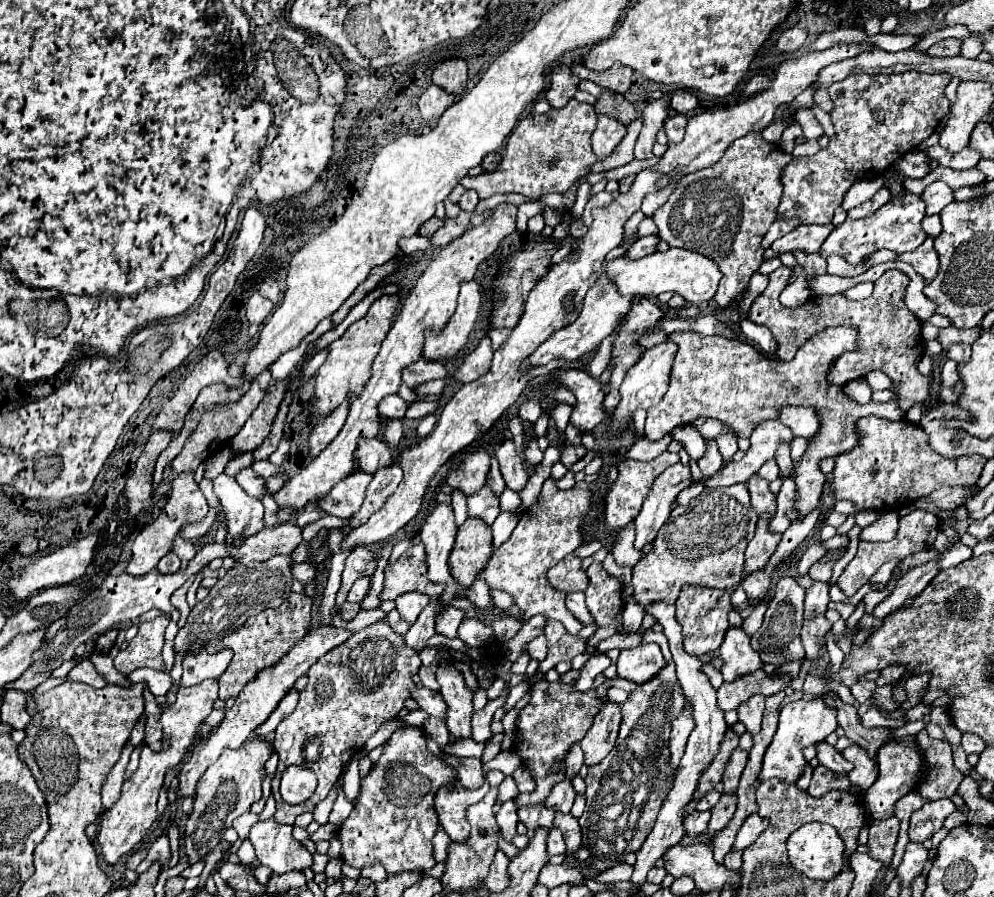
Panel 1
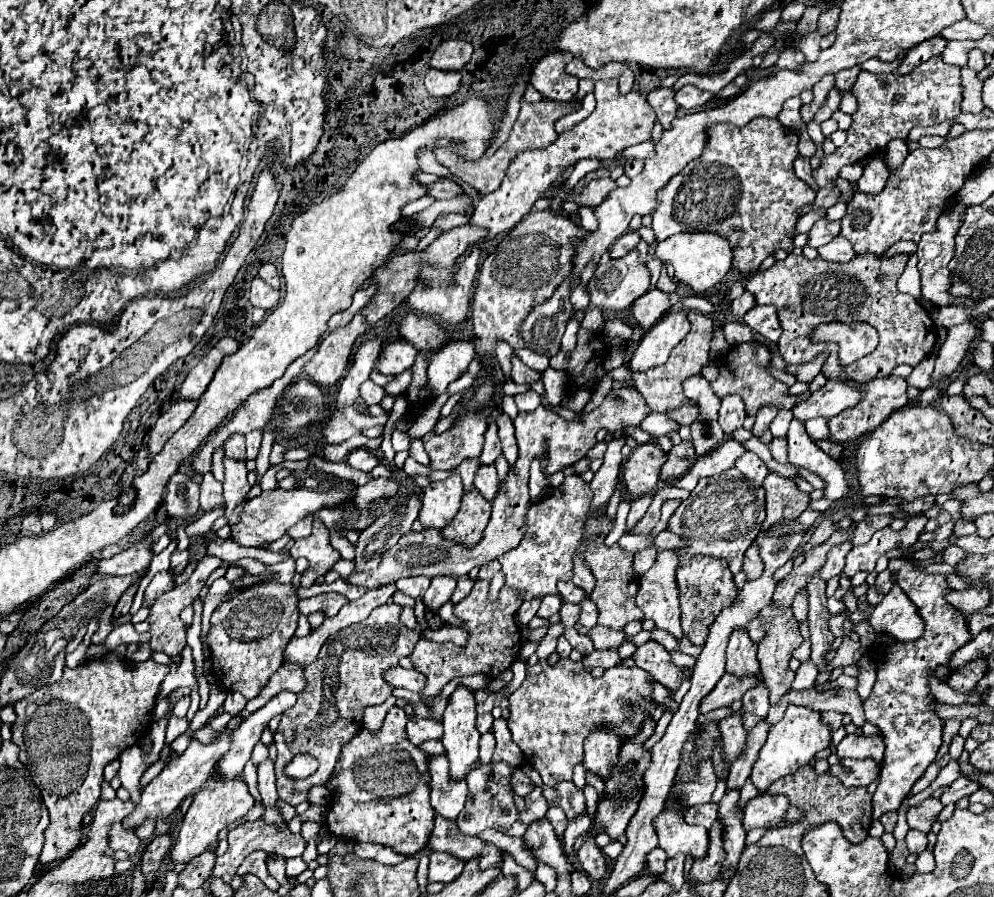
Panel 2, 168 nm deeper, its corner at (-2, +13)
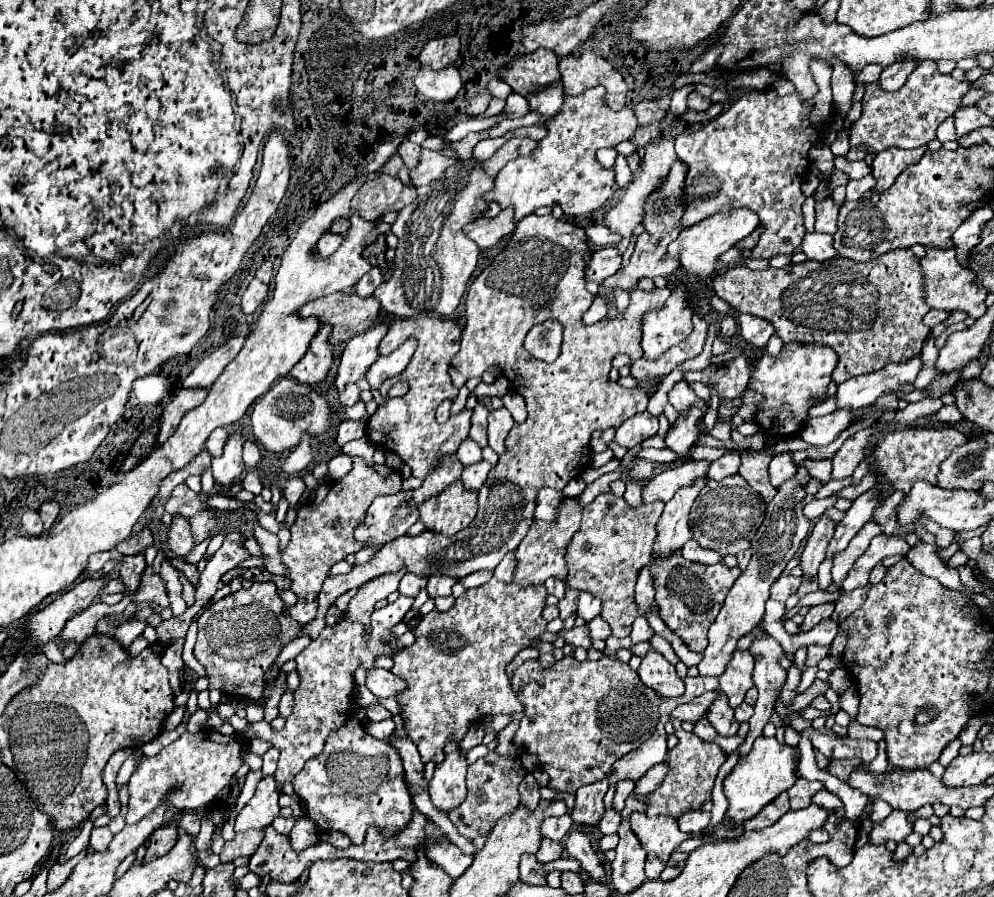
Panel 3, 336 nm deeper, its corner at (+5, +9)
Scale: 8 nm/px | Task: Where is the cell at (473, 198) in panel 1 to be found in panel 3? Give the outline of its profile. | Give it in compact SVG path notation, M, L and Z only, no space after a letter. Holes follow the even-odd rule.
M383 175L379 179L367 181L351 201L351 209L363 219L373 221L387 211L399 211L417 201L415 187L407 187L399 177Z

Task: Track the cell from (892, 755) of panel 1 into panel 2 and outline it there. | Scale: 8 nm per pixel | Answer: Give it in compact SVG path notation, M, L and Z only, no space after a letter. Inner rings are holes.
M890 559L888 569L878 573L876 577L878 593L886 595L892 589L894 571L896 583L916 605L926 629L924 635L916 641L892 641L882 649L878 663L878 679L872 687L870 697L864 701L866 721L878 725L886 743L878 789L872 797L874 819L882 817L888 811L896 811L904 797L910 793L912 785L936 759L938 749L942 745L944 721L936 713L936 705L940 701L930 691L930 677L938 675L938 667L950 667L954 651L972 641L966 615L962 615L946 601L946 593L950 591L950 587L944 575L930 575L922 567L914 567L908 559Z

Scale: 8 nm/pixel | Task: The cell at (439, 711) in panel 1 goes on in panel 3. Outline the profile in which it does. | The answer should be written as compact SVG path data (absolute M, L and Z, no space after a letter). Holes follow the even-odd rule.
M371 669L367 673L365 685L377 697L397 697L397 693L405 691L405 681L387 669Z

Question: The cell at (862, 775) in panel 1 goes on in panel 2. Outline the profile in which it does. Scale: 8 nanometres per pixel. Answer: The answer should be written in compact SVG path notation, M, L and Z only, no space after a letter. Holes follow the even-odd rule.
M852 733L852 735L846 735L838 747L836 747L836 753L838 757L854 757L854 759L874 759L876 763L882 761L884 757L884 741L880 735L874 735L874 737L866 737L866 735L858 735L858 733Z

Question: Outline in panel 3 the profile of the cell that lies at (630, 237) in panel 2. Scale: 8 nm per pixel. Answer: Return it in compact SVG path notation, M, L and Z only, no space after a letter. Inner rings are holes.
M603 247L603 249L593 253L593 257L591 257L589 265L587 265L585 277L601 283L605 277L609 277L609 275L619 271L621 261L623 261L623 257L619 255L617 247Z

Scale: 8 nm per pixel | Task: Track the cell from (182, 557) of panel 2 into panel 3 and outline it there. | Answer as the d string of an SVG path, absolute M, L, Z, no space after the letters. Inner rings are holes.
M179 571L179 581L183 585L183 599L185 599L185 603L193 605L193 599L195 599L195 587L193 587L193 583L185 577L183 571Z

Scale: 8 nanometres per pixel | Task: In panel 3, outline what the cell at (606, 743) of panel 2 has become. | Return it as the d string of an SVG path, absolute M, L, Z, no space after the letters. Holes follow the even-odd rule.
M607 777L601 781L595 781L595 785L585 785L577 789L575 793L575 807L573 807L573 821L575 823L587 823L587 825L597 825L597 821L603 815L603 797L609 789Z

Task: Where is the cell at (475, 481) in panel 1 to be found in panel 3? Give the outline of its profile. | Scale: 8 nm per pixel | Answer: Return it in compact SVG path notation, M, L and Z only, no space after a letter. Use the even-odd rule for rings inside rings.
M419 315L413 319L395 319L389 325L389 331L379 345L379 353L381 355L391 353L395 347L405 343L405 339L409 339L409 337L417 339L417 349L415 349L407 369L403 373L387 379L379 387L379 393L385 397L385 403L379 405L379 409L369 417L367 435L375 445L381 445L387 451L397 453L405 461L405 465L409 465L413 469L413 477L423 481L427 477L427 473L433 471L435 465L441 463L441 457L455 455L461 441L465 441L469 437L471 411L463 409L459 415L449 417L449 421L443 425L437 423L437 419L435 419L437 405L443 399L455 399L459 393L459 389L451 383L447 367L449 367L451 359L455 357L455 353L459 351L461 327L451 319L427 317L427 315ZM399 381L407 383L409 391L399 399L389 399L387 397L389 389Z

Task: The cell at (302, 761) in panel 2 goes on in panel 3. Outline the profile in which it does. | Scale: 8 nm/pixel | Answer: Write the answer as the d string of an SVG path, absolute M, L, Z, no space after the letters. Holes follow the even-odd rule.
M351 717L327 739L325 749L305 763L305 767L293 779L293 787L305 803L307 817L313 819L321 831L345 833L355 845L361 845L369 827L377 827L385 837L393 837L393 833L401 833L401 829L409 825L409 819L413 817L413 801L403 775L401 757L397 757L397 749L389 745L389 739L375 739L365 731L359 719Z

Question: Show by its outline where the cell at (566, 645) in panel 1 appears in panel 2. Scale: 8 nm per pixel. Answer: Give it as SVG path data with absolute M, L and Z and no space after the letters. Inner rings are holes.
M564 603L562 609L560 609L560 615L562 615L562 623L566 627L574 627L578 617L580 617L580 605L572 605L572 603Z

